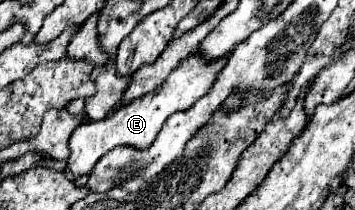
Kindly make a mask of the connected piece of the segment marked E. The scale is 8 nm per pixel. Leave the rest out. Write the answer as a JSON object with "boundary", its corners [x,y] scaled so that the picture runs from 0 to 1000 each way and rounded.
{"boundary":[[[535,252],[473,357],[473,376],[451,414],[439,414],[434,433],[423,433],[400,471],[383,471],[383,481],[366,481],[366,490],[344,500],[332,529],[321,529],[315,548],[304,548],[287,576],[259,576],[259,586],[220,595],[208,614],[197,671],[192,671],[197,748],[186,757],[186,814],[203,824],[208,852],[225,843],[225,833],[248,833],[259,814],[259,795],[270,786],[270,767],[293,729],[304,729],[310,710],[321,710],[332,690],[366,690],[366,700],[383,700],[383,710],[423,700],[423,681],[445,643],[456,586],[490,529],[518,529],[524,510],[541,510],[546,481],[563,471],[592,424],[592,395],[603,395],[603,357],[614,348],[614,319],[625,319],[631,290],[637,290],[637,262],[608,281],[608,290],[575,290],[552,252]]]}

